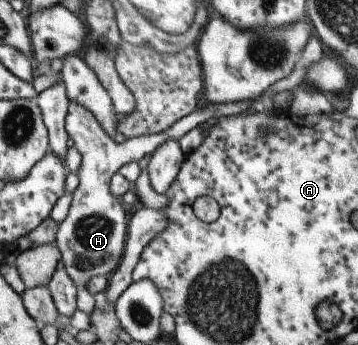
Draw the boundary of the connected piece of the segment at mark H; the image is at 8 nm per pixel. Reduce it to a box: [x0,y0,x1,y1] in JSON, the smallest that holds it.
[54,99,256,314]

